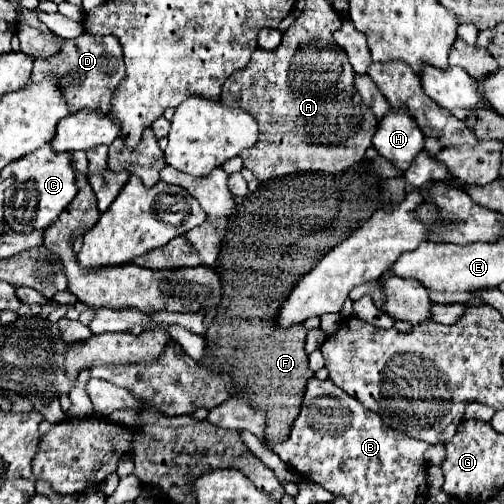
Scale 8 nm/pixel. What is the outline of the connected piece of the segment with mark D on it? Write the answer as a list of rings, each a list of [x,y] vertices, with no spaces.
[[[83,32],[79,38],[60,40],[61,50],[59,50],[59,54],[51,56],[51,62],[49,62],[49,58],[35,60],[31,80],[41,78],[47,70],[55,70],[55,66],[59,66],[59,74],[63,74],[63,94],[67,98],[67,106],[71,112],[77,112],[81,108],[95,108],[99,112],[109,112],[115,88],[125,74],[123,50],[121,50],[119,38]]]

